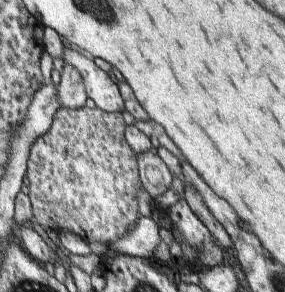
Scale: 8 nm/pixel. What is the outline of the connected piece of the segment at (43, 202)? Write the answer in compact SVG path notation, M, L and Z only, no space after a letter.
M85 105L78 109L61 108L56 112L54 121L48 132L40 137L31 147L30 155L27 161L27 176L28 176L28 196L33 209L33 219L44 230L51 229L52 231L70 232L79 236L85 243L100 243L110 246L111 243L123 238L127 231L135 228L135 225L143 216L139 210L139 189L141 181L139 178L139 165L137 155L131 148L125 138L127 125L121 113L106 113L98 108L87 108Z

